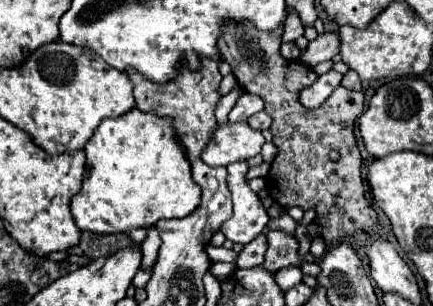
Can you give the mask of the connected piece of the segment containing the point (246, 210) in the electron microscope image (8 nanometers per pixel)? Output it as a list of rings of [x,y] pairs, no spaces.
[[[232,163],[226,167],[234,215],[222,225],[222,233],[226,235],[226,239],[240,245],[246,245],[256,239],[270,221],[260,197],[248,187],[244,179],[244,167],[246,163]]]

